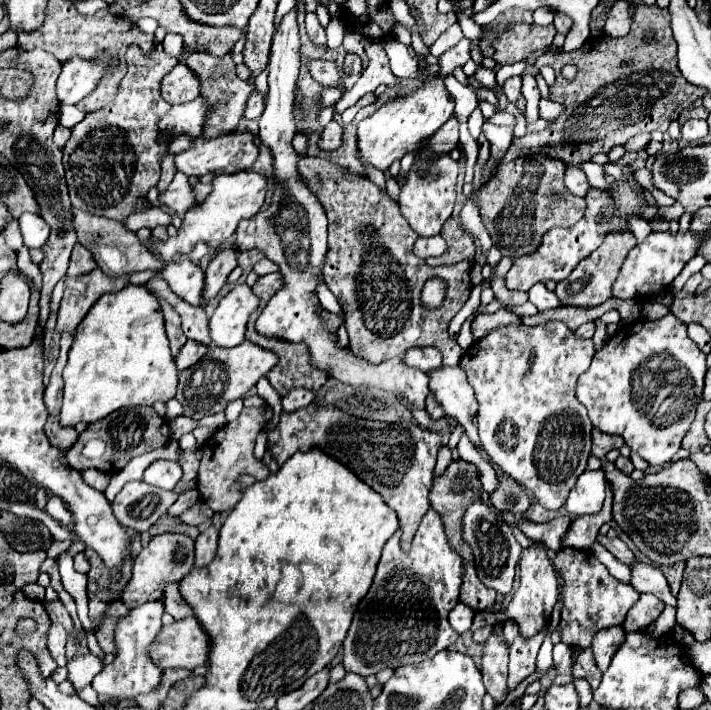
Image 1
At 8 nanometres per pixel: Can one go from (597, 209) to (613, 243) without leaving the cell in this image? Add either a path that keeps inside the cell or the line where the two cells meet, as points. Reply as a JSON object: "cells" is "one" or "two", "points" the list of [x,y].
{"cells":"two","points":[[558,283],[568,278],[574,271],[574,268],[584,258],[587,258],[594,250],[597,250],[608,234],[628,229]]}

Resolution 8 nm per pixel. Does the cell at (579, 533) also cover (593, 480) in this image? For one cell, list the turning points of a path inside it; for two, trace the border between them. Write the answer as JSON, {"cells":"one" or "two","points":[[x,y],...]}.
{"cells":"two","points":[[572,518],[597,514],[598,512],[600,512],[600,510],[603,508],[605,497],[607,494],[607,483]]}

